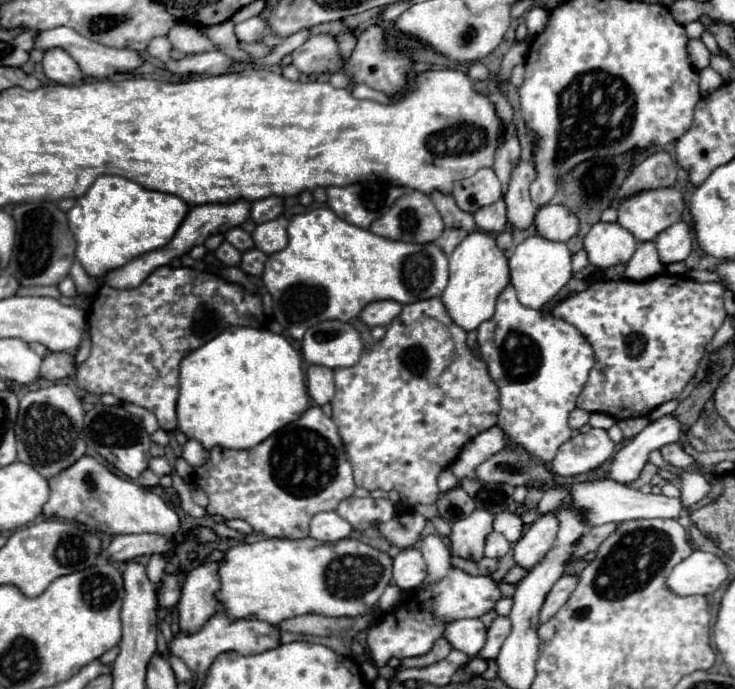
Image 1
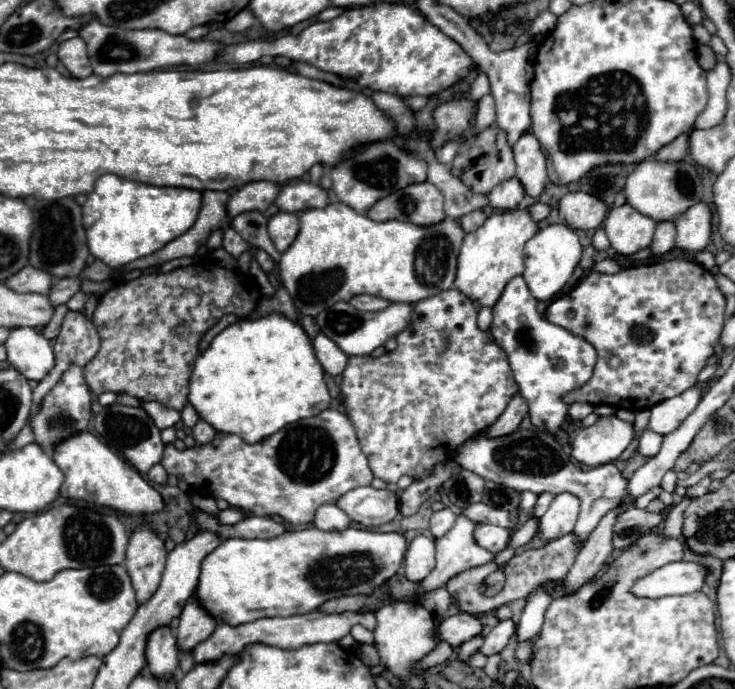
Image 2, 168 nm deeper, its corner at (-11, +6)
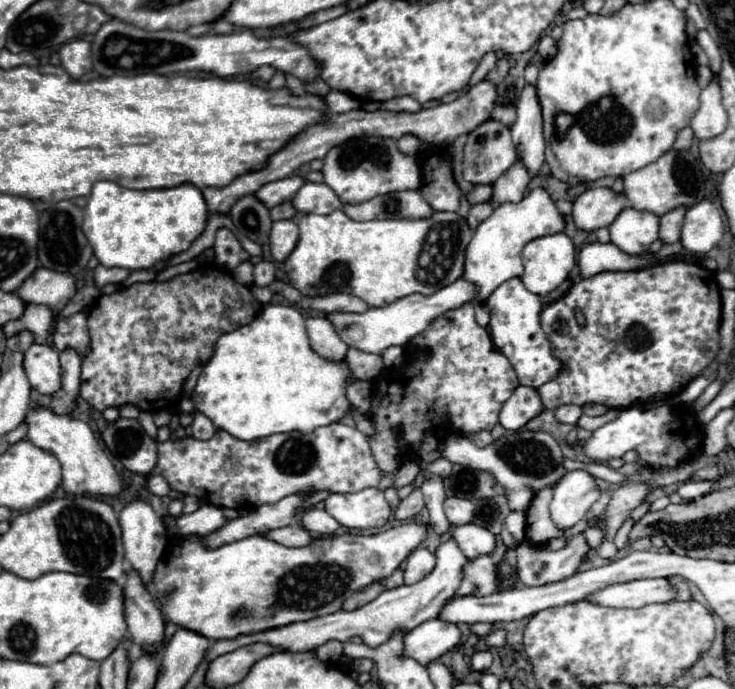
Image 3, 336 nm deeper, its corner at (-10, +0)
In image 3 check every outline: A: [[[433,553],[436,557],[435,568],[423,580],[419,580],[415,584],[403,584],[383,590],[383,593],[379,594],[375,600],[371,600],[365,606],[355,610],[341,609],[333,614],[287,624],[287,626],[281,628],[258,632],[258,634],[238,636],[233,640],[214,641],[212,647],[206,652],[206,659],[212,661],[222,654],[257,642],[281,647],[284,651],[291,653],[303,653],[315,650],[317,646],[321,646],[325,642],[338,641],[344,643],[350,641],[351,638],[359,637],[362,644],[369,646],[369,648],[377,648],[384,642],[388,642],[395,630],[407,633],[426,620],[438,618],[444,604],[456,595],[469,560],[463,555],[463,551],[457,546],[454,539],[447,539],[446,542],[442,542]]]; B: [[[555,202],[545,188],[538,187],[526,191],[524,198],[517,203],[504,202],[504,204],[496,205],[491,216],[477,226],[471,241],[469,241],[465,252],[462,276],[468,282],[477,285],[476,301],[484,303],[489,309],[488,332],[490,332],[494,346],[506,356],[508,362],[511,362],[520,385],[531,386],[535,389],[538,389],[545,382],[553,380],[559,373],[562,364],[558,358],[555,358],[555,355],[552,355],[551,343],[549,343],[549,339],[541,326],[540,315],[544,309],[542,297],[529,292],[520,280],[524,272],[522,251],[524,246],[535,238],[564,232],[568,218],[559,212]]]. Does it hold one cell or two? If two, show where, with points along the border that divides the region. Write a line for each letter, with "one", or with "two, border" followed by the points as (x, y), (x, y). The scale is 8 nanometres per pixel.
A: one
B: two, border (519, 277), (515, 276), (503, 281), (484, 302)

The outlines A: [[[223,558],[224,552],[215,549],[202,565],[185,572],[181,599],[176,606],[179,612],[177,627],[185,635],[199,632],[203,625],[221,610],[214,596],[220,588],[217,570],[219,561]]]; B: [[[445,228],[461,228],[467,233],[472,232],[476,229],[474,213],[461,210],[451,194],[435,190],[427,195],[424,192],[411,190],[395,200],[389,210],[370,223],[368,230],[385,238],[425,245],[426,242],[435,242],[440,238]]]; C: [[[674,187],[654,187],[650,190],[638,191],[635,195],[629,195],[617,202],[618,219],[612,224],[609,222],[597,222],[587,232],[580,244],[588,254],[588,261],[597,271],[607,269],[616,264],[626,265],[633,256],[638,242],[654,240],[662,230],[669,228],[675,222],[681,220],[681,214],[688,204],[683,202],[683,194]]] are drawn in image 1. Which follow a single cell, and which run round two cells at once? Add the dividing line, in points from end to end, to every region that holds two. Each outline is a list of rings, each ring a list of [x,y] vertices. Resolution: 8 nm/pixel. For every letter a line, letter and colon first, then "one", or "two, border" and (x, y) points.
A: one
B: two, border (429, 195), (428, 197), (446, 227)
C: two, border (616, 222), (620, 223), (638, 241)

